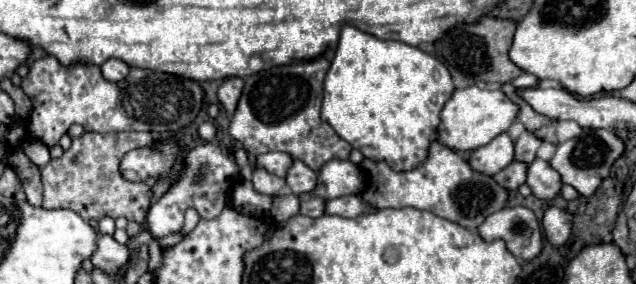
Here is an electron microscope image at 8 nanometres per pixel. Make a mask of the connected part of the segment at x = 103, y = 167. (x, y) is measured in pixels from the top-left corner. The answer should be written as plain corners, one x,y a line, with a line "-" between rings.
84,132
72,138
72,146
56,160
50,160
40,168
44,186
44,208
68,208
80,214
84,220
100,220
104,216
126,216
146,224
146,216
152,200
152,188
146,182
130,182
120,174
120,162
126,152
136,148
154,148
156,140
150,132
118,132
98,134

